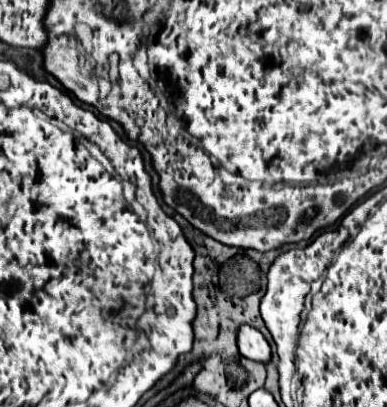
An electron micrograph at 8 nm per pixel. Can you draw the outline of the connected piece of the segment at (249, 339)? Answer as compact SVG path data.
M243 323L237 331L237 345L239 345L239 353L251 361L267 363L271 359L271 347L263 337L263 333L247 323Z

